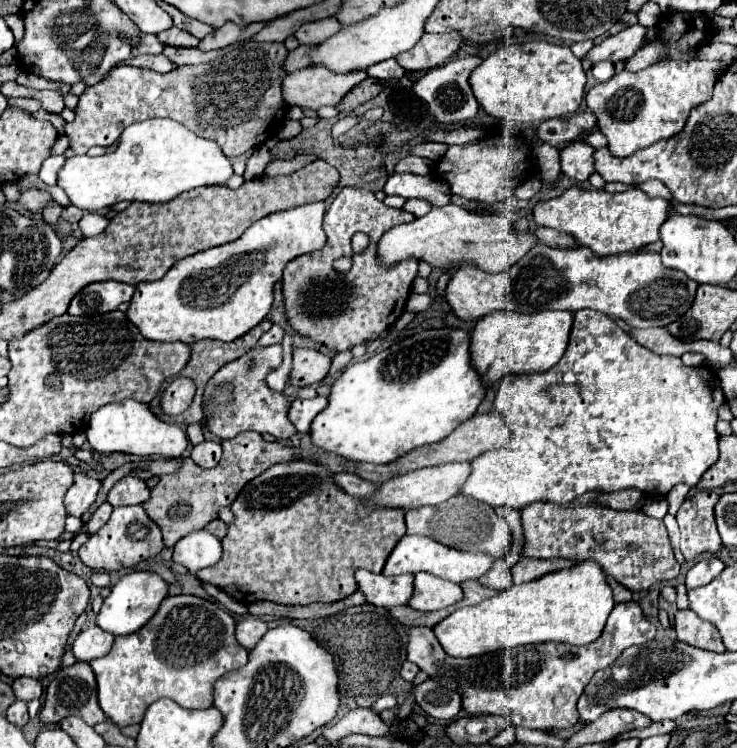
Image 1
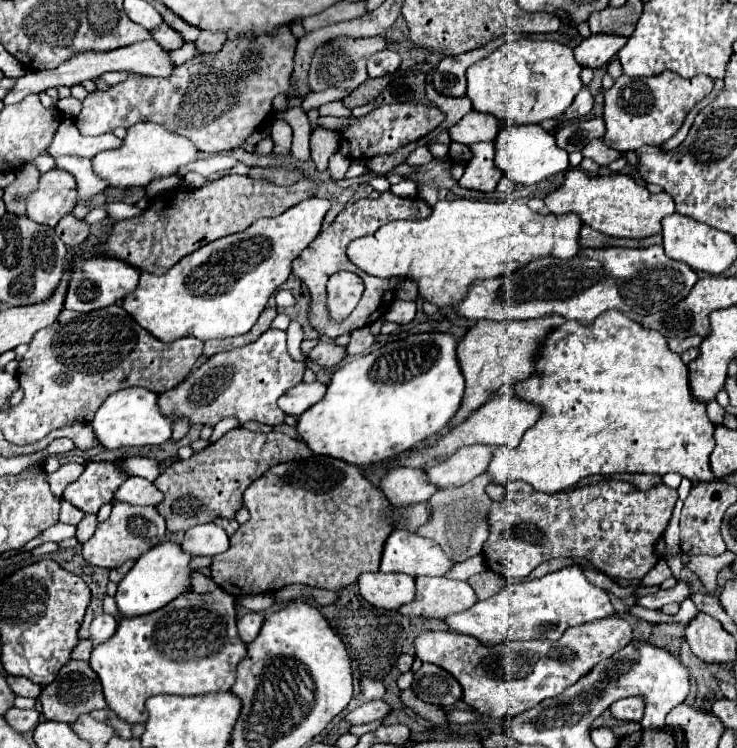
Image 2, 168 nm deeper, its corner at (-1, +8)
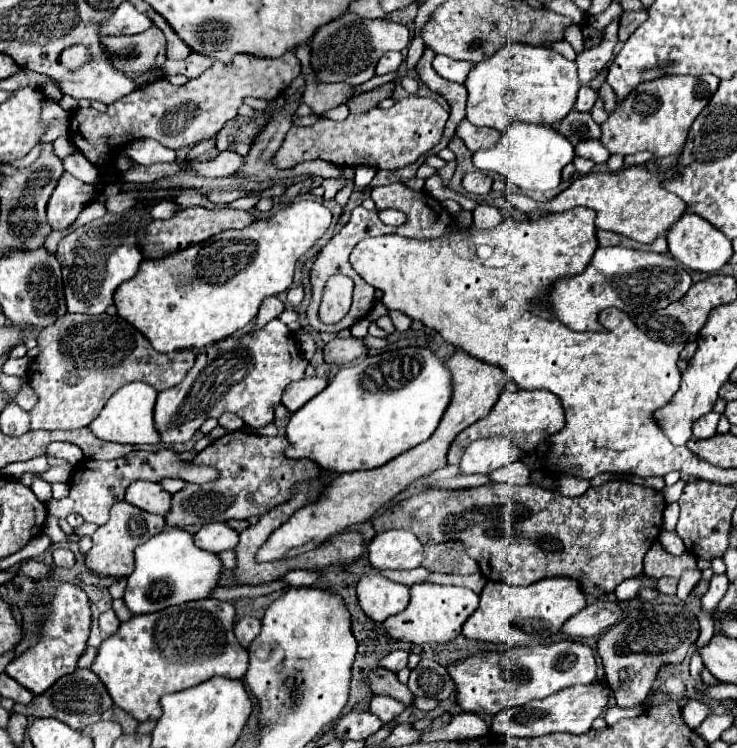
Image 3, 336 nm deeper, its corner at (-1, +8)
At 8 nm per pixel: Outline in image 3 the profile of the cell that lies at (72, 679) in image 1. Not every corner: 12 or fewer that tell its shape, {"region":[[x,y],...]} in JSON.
{"region":[[91,670],[63,676],[13,712],[57,718],[73,730],[113,706]]}

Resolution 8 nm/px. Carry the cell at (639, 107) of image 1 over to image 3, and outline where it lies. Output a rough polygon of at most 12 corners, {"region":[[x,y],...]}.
{"region":[[719,78],[639,84],[601,126],[611,154],[679,156]]}

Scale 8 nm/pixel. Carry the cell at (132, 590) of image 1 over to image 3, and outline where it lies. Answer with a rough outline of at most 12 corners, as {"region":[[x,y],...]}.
{"region":[[165,528],[135,548],[133,614],[209,598],[221,558]]}

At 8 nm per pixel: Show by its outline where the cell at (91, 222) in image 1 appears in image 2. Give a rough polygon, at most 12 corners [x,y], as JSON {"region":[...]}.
{"region":[[123,202],[105,204],[111,220],[125,220],[141,214],[141,208]]}

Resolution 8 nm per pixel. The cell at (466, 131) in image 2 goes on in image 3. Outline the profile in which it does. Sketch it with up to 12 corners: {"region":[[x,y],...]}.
{"region":[[465,118],[457,136],[471,152],[495,146],[501,132],[477,128]]}

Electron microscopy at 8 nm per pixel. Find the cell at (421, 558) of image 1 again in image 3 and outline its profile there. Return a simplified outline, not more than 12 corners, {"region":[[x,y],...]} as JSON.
{"region":[[387,530],[367,544],[375,568],[409,570],[423,544],[409,530]]}

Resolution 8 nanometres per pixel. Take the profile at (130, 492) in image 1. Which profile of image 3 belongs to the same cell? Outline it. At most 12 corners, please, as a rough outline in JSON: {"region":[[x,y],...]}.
{"region":[[133,482],[125,502],[159,516],[171,510],[171,494],[155,482]]}

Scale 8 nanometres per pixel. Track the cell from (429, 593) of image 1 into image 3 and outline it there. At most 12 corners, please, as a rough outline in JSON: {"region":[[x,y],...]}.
{"region":[[413,584],[409,606],[387,618],[395,640],[443,644],[477,606],[469,588]]}

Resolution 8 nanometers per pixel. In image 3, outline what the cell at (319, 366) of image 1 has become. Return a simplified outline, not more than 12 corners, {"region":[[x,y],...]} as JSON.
{"region":[[335,338],[323,354],[327,364],[349,364],[367,352],[361,338]]}

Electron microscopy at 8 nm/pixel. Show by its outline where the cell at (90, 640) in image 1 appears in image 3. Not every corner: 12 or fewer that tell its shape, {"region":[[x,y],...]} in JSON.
{"region":[[113,610],[99,616],[103,636],[115,634],[119,618]]}

